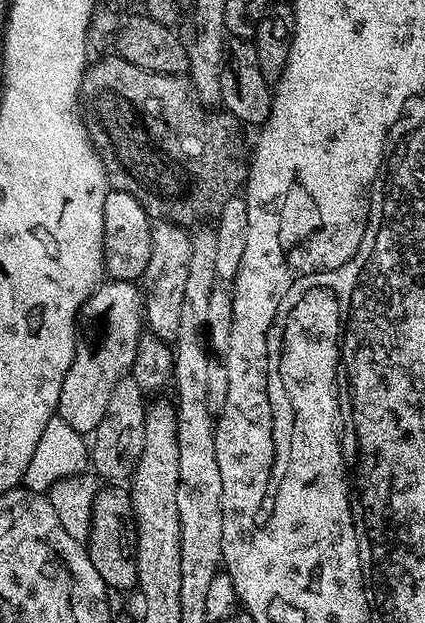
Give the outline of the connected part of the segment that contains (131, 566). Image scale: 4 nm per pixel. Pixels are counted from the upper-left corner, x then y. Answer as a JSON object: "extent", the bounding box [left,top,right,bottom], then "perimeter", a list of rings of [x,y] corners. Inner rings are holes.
{"extent":[87,484,137,591],"perimeter":[[[109,484],[98,489],[91,512],[91,528],[87,549],[95,572],[103,576],[110,591],[133,590],[137,584],[137,521],[128,489],[121,484]]]}

